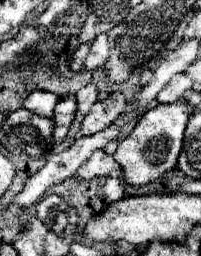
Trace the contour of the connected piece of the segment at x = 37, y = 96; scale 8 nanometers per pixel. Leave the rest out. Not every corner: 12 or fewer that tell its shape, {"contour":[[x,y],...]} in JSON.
{"contour":[[34,91],[24,107],[40,117],[54,117],[58,95]]}

